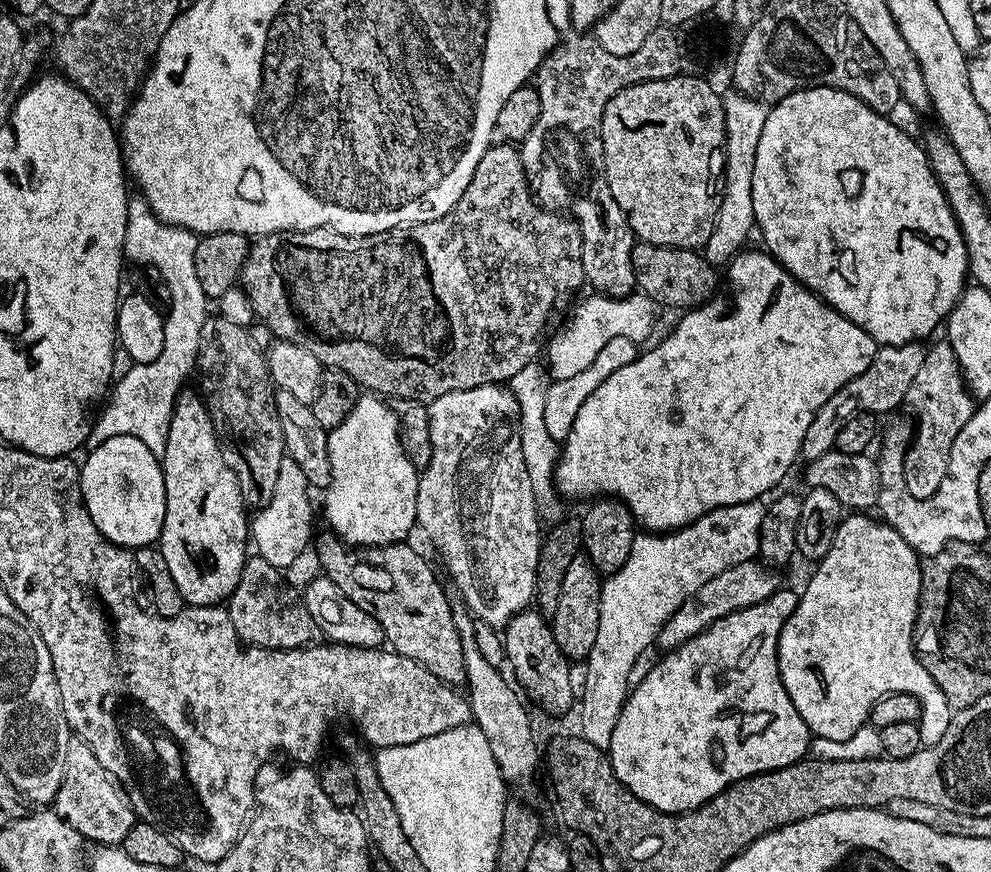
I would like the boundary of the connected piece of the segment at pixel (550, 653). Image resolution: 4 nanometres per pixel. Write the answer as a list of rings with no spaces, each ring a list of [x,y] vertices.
[[[525,610],[510,618],[510,622],[502,629],[502,635],[507,667],[512,667],[517,680],[515,683],[522,689],[523,695],[552,716],[560,716],[571,708],[573,711],[572,672],[568,669],[571,668],[570,661],[562,654],[562,650],[558,650],[551,623],[539,611]]]

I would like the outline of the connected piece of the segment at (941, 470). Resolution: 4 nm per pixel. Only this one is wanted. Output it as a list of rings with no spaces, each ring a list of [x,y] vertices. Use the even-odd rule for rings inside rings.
[[[946,342],[934,345],[925,355],[924,367],[914,374],[914,382],[910,382],[906,404],[912,407],[914,417],[912,444],[908,447],[904,467],[906,490],[910,490],[914,498],[930,498],[938,486],[942,486],[942,478],[946,478],[954,438],[962,434],[962,426],[970,422],[974,411],[974,397],[965,385],[952,347]]]

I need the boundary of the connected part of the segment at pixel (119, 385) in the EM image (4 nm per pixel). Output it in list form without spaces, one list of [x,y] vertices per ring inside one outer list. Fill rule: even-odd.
[[[129,199],[124,256],[137,260],[140,264],[148,264],[144,266],[151,266],[166,282],[166,286],[170,286],[170,302],[164,316],[165,342],[162,354],[159,354],[154,362],[133,363],[129,372],[121,380],[119,377],[115,381],[107,397],[109,400],[104,413],[100,417],[95,417],[92,430],[88,434],[86,444],[89,449],[97,448],[99,444],[106,442],[106,438],[133,436],[146,442],[146,446],[150,446],[150,450],[156,456],[163,457],[172,411],[176,409],[176,399],[185,387],[184,379],[191,372],[193,375],[196,368],[202,326],[210,315],[210,297],[202,290],[194,267],[197,239],[197,233],[185,228],[175,228],[173,224],[164,224],[160,221],[144,199]]]

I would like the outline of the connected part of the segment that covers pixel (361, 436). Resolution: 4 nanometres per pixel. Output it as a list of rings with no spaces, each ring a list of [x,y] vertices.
[[[361,395],[354,410],[350,410],[346,422],[329,431],[328,449],[330,450],[330,486],[323,493],[324,516],[329,524],[327,527],[345,544],[360,548],[377,548],[383,544],[399,544],[407,541],[408,531],[417,527],[416,499],[420,478],[418,470],[402,450],[396,416],[391,407],[379,395]]]

